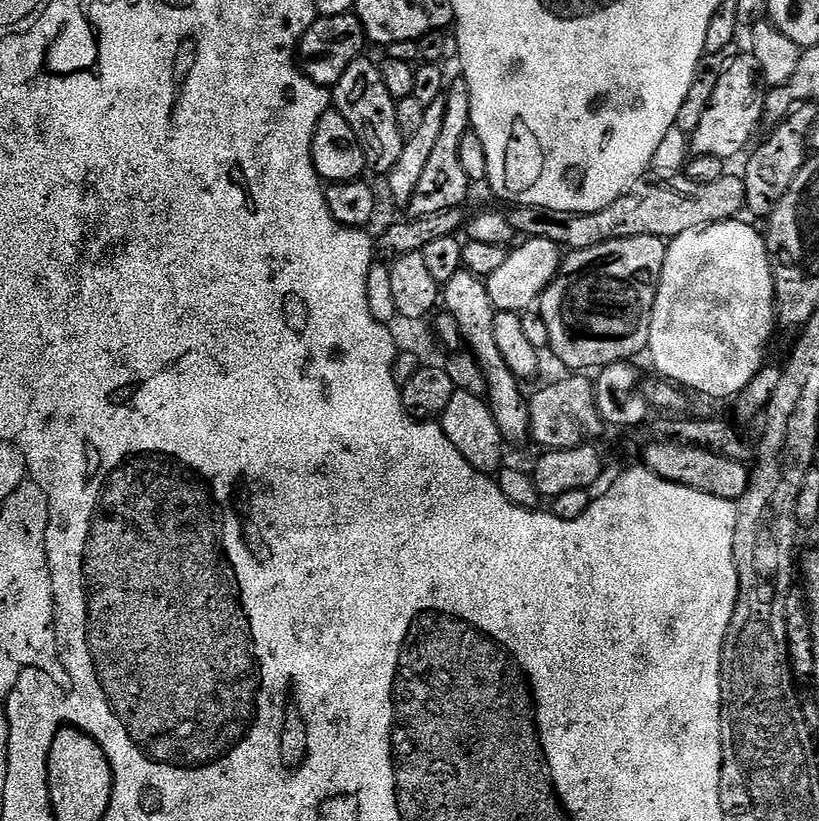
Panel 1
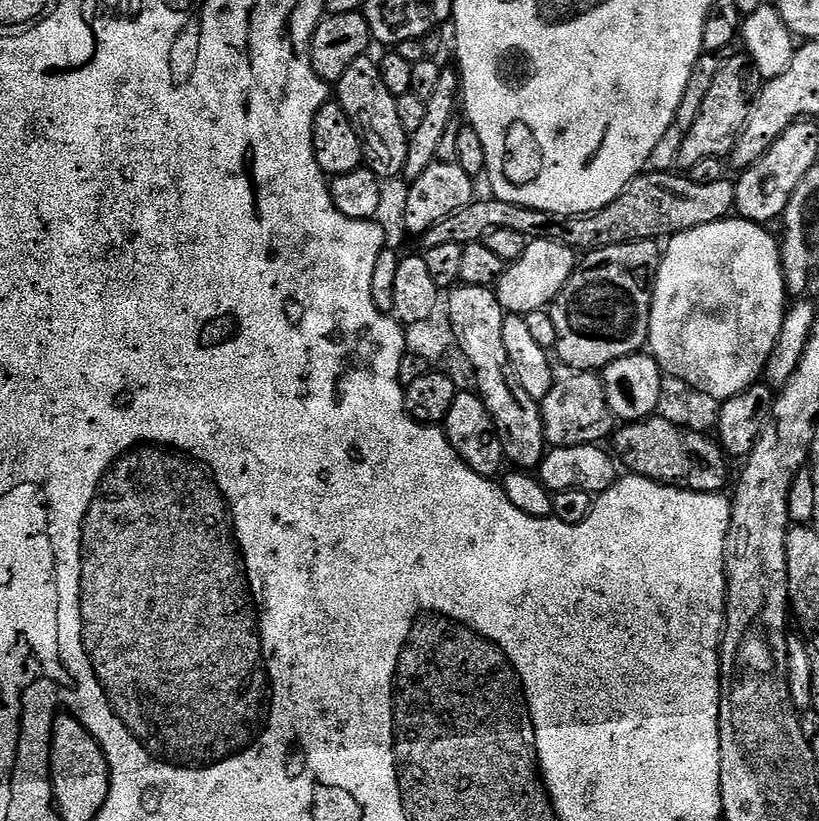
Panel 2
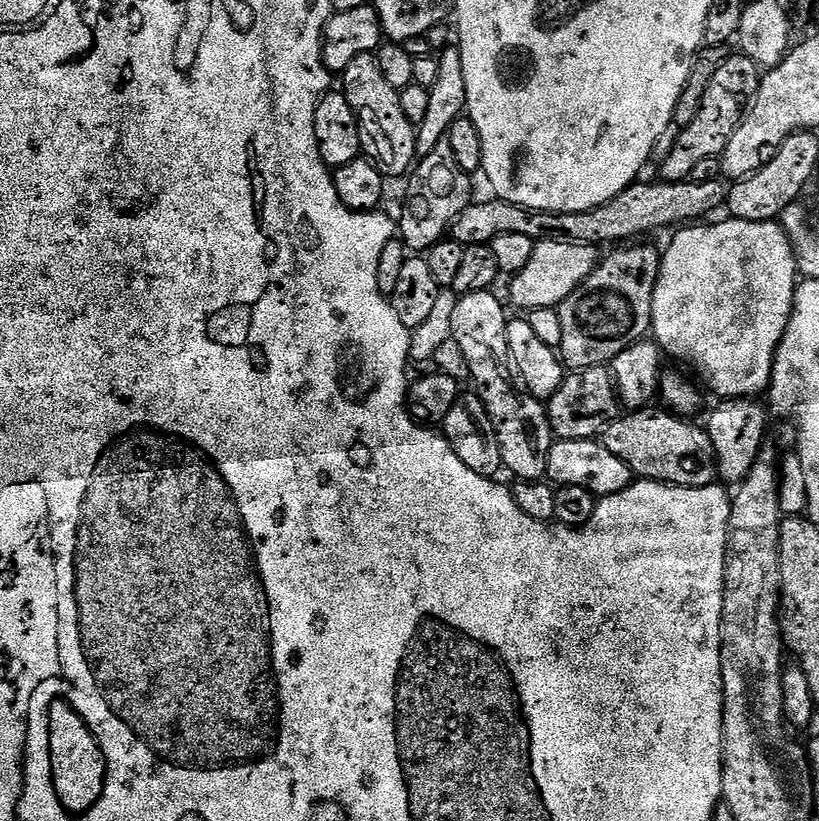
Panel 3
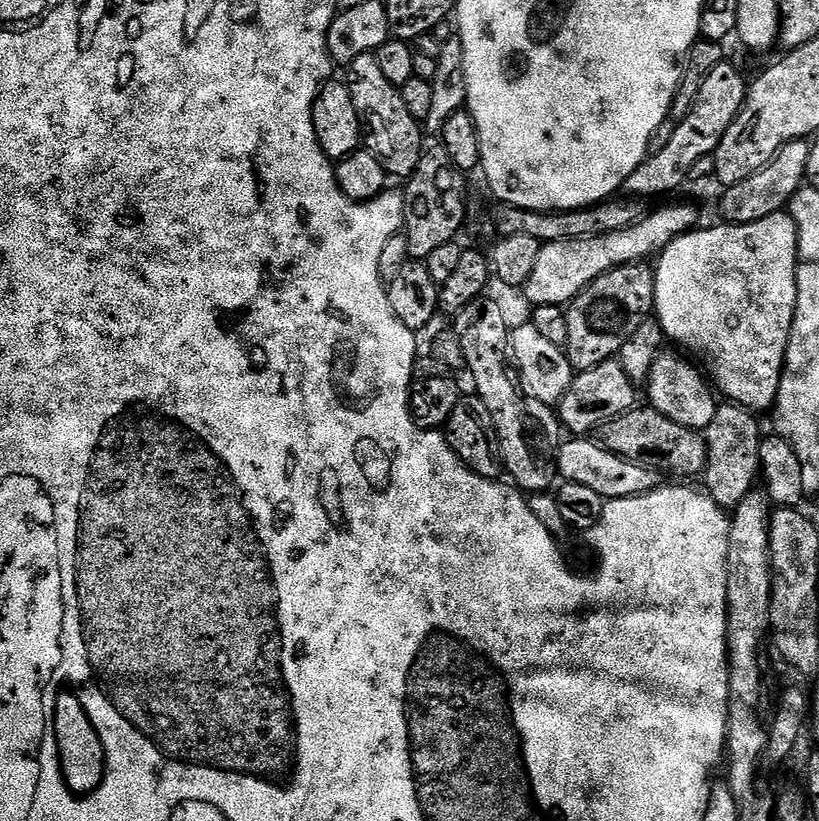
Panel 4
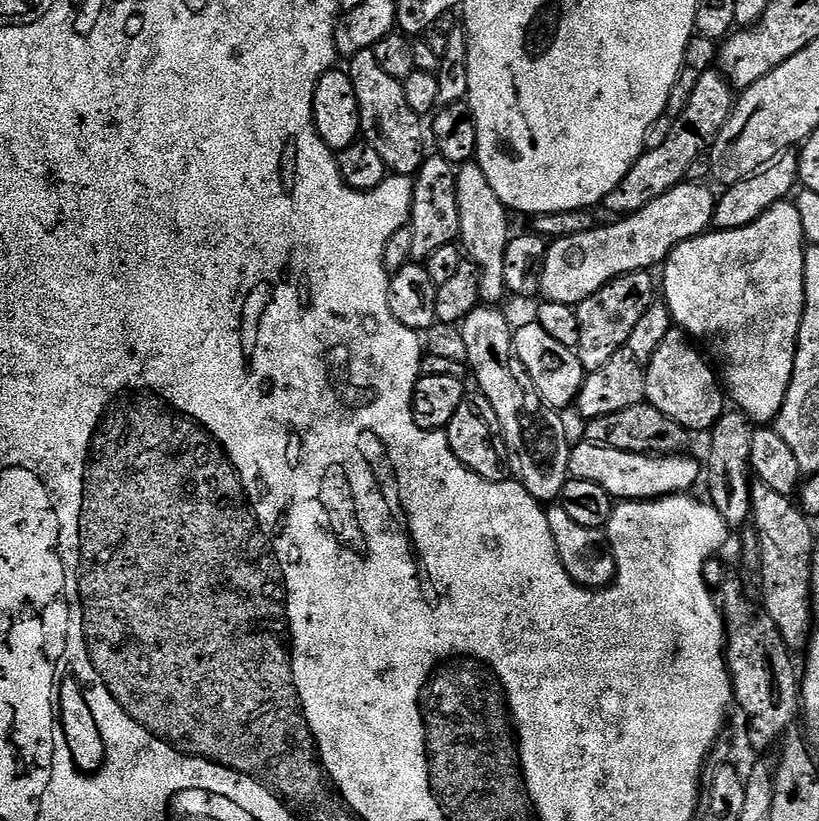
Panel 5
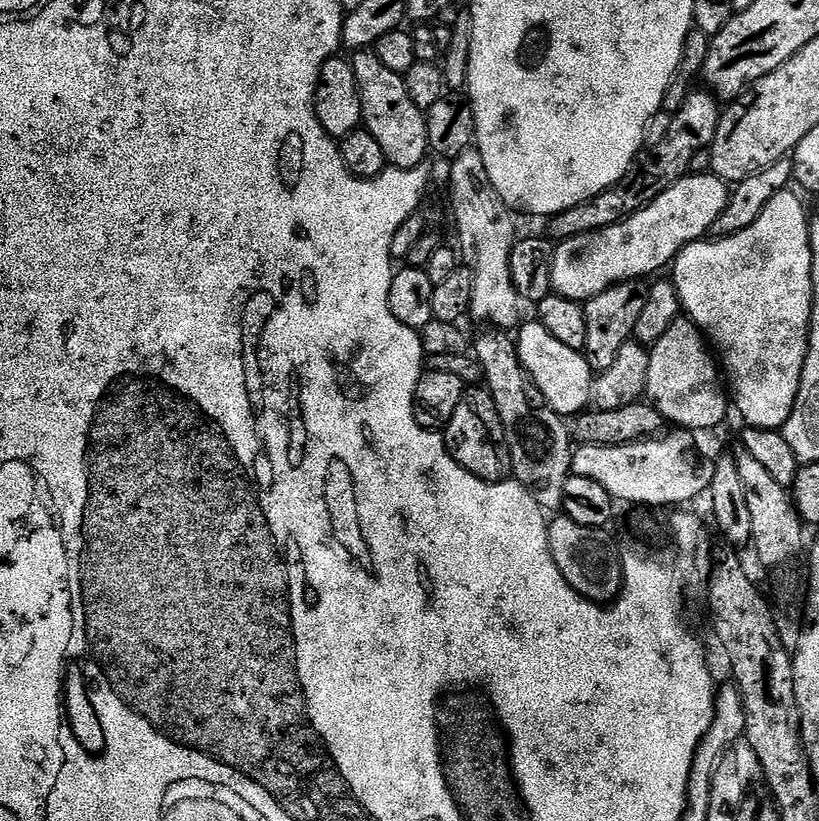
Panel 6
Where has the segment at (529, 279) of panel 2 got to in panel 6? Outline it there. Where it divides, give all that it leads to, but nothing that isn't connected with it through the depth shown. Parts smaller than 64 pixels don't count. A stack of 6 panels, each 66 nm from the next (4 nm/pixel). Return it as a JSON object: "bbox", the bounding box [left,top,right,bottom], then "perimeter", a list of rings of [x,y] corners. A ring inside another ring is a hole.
{"bbox":[552,175,730,302],"perimeter":[[[687,175],[670,190],[658,194],[650,206],[630,218],[597,232],[587,232],[555,245],[552,263],[552,291],[562,298],[587,302],[616,284],[655,277],[675,261],[686,246],[697,243],[711,233],[718,214],[726,210],[730,188],[718,177]]]}

